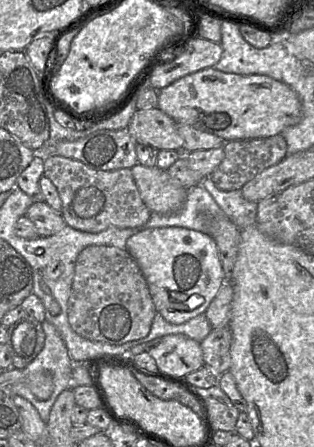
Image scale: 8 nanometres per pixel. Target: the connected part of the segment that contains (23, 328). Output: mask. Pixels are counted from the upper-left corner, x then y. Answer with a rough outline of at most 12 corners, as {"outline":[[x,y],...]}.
{"outline":[[27,313],[9,326],[12,367],[24,369],[41,352],[41,323]]}

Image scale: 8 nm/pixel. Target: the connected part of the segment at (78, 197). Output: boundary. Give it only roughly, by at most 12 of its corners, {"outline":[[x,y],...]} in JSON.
{"outline":[[51,155],[43,175],[74,229],[135,228],[151,216],[130,168]]}

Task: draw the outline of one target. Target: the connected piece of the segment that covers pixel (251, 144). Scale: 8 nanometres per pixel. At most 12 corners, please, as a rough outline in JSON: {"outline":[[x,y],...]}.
{"outline":[[281,135],[226,142],[210,174],[240,190],[287,155]]}

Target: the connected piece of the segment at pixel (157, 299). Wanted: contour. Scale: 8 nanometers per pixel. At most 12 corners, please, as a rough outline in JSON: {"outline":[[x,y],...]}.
{"outline":[[181,227],[129,237],[171,324],[204,314],[225,283],[209,235]]}

